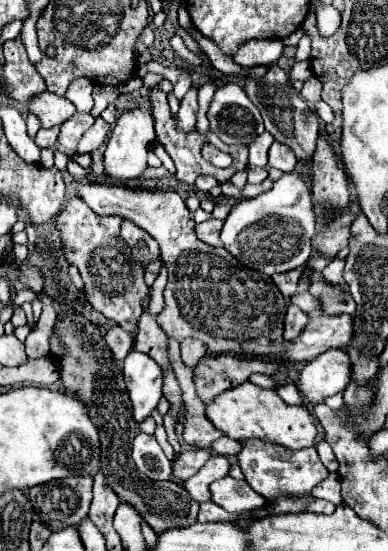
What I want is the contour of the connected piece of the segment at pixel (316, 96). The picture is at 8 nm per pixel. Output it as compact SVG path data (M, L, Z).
M314 79L304 81L304 87L302 87L300 95L310 105L316 105L318 101L322 101L322 85L320 85L320 81L314 81Z

